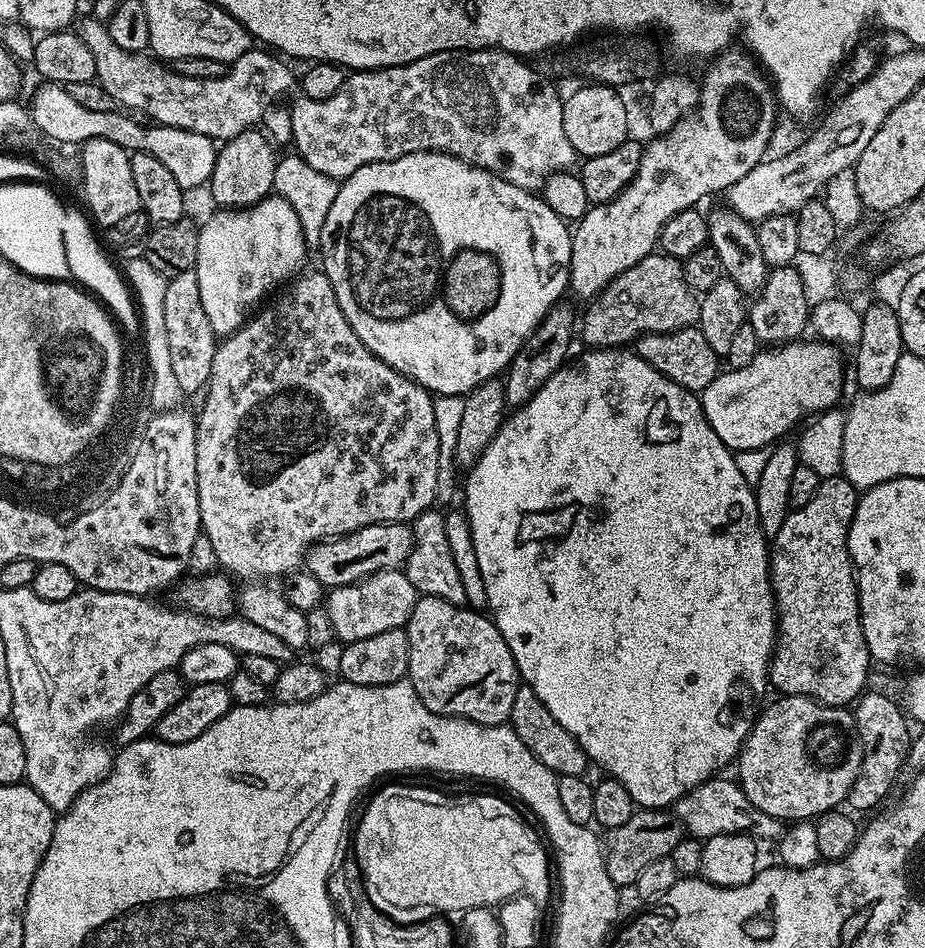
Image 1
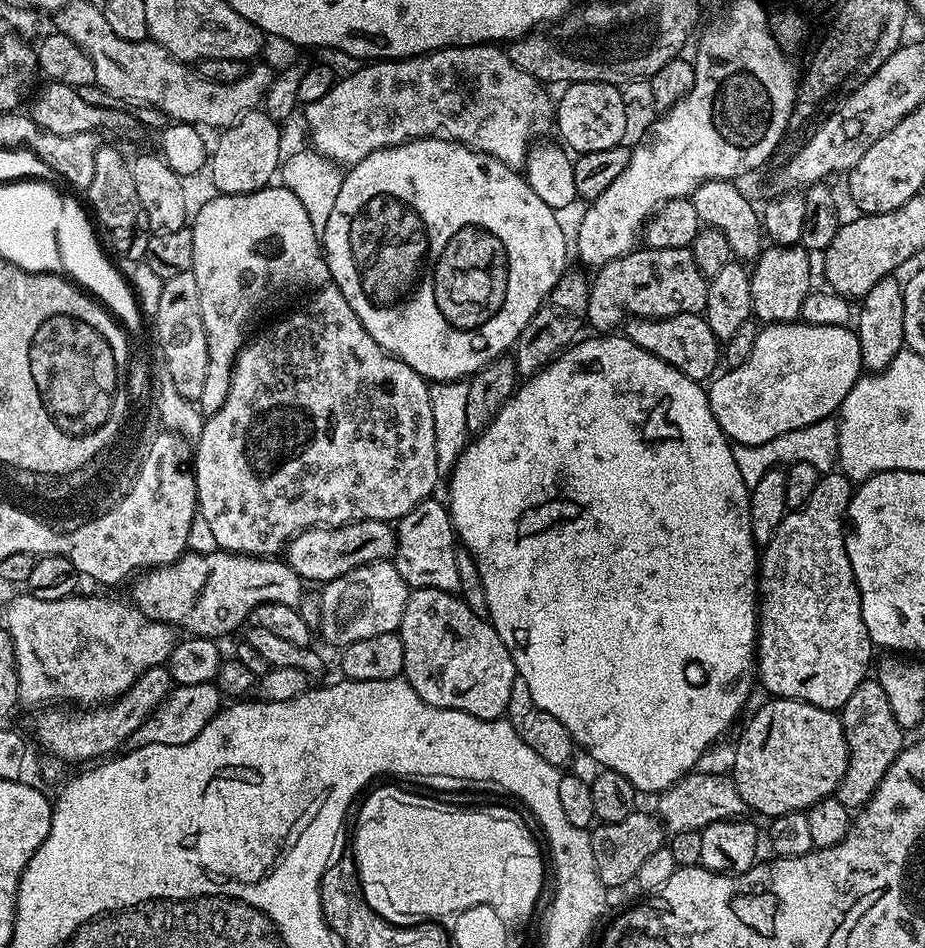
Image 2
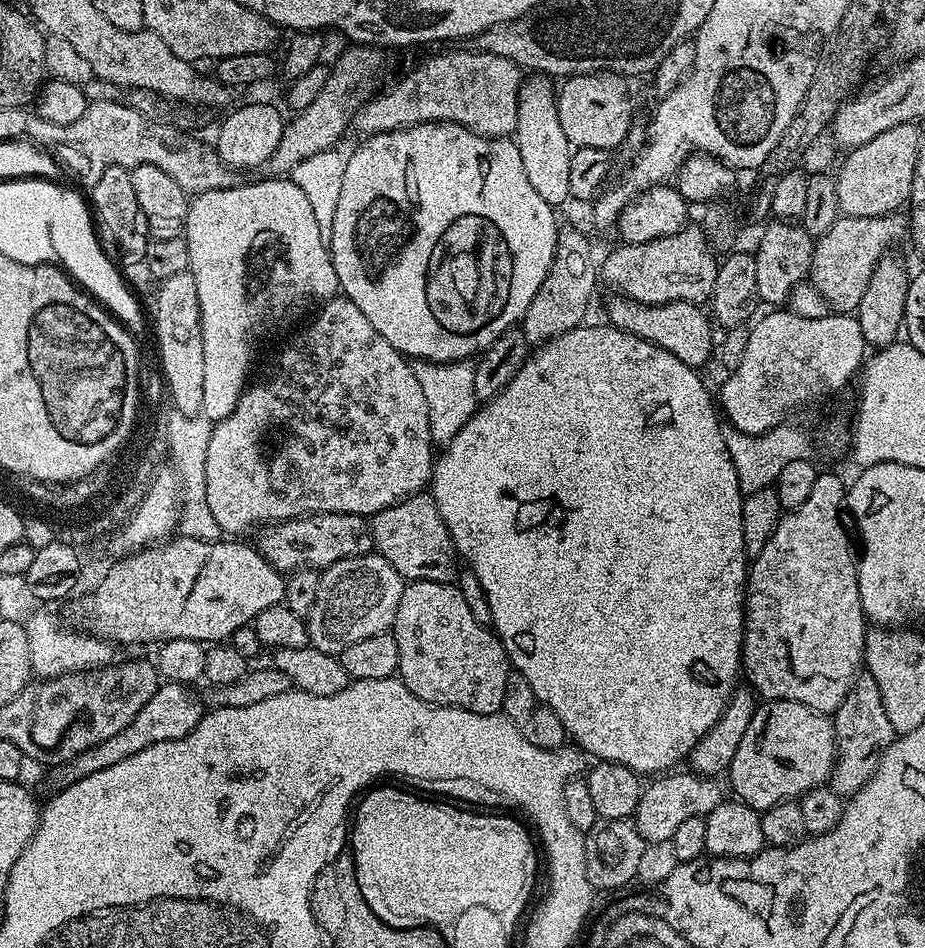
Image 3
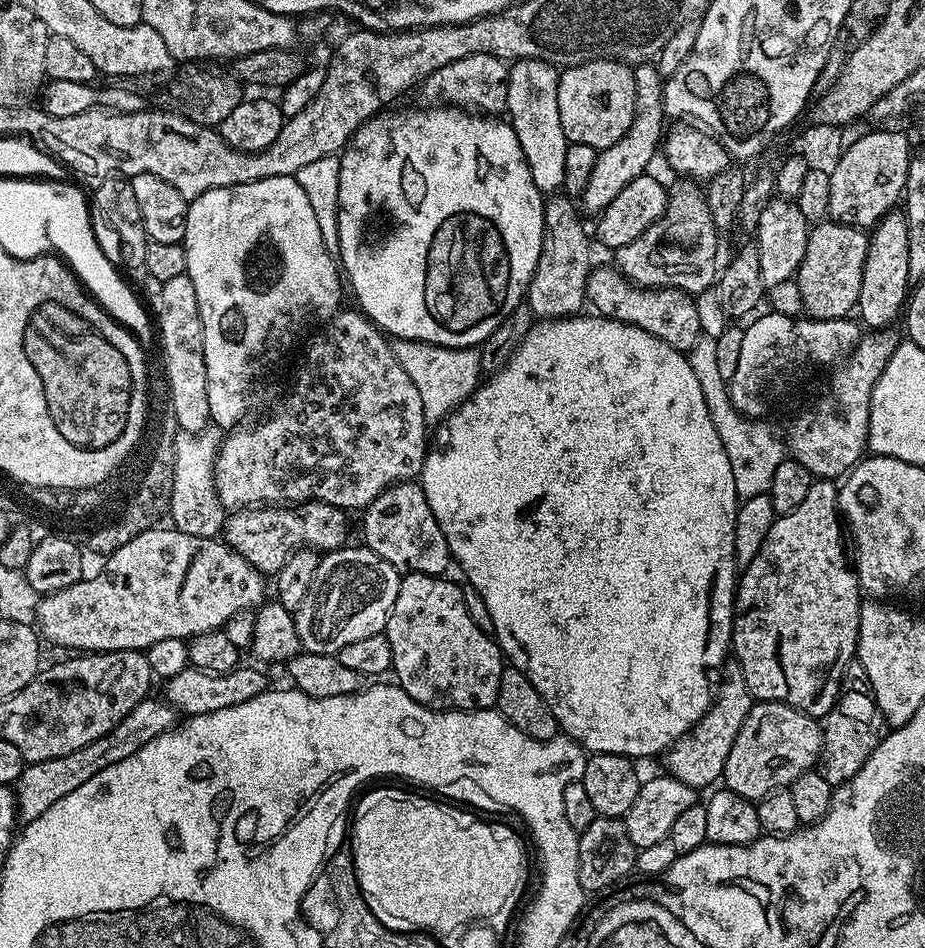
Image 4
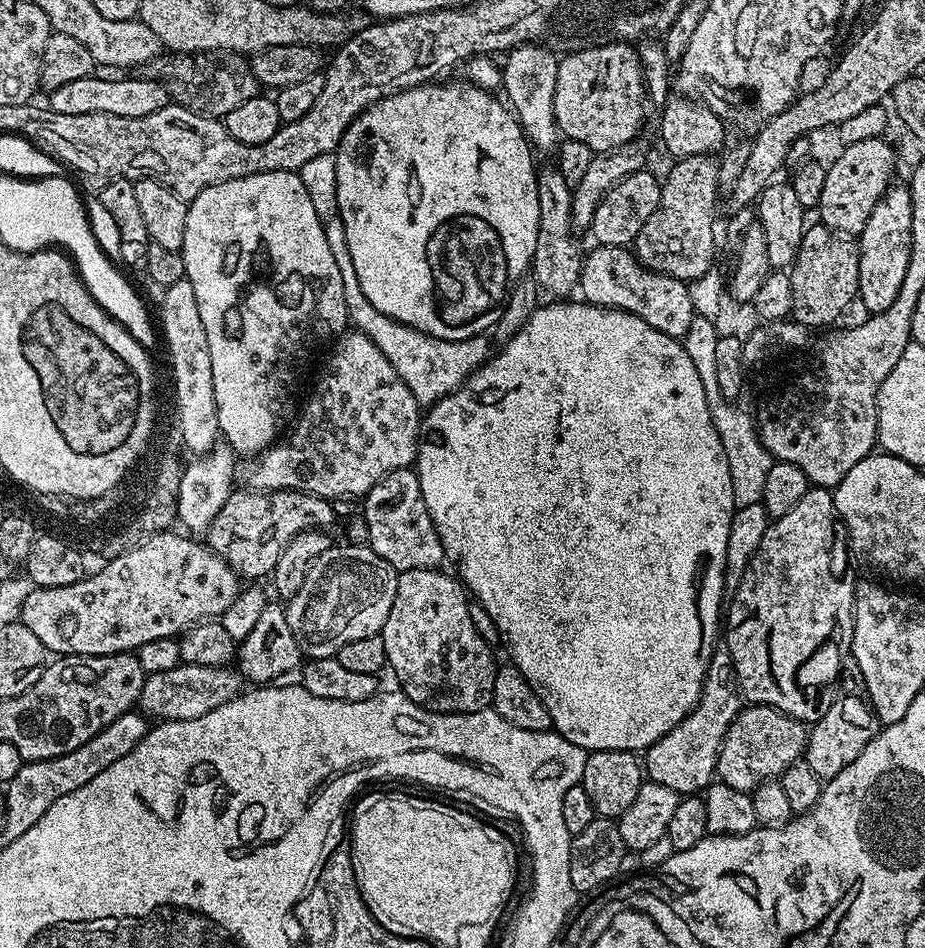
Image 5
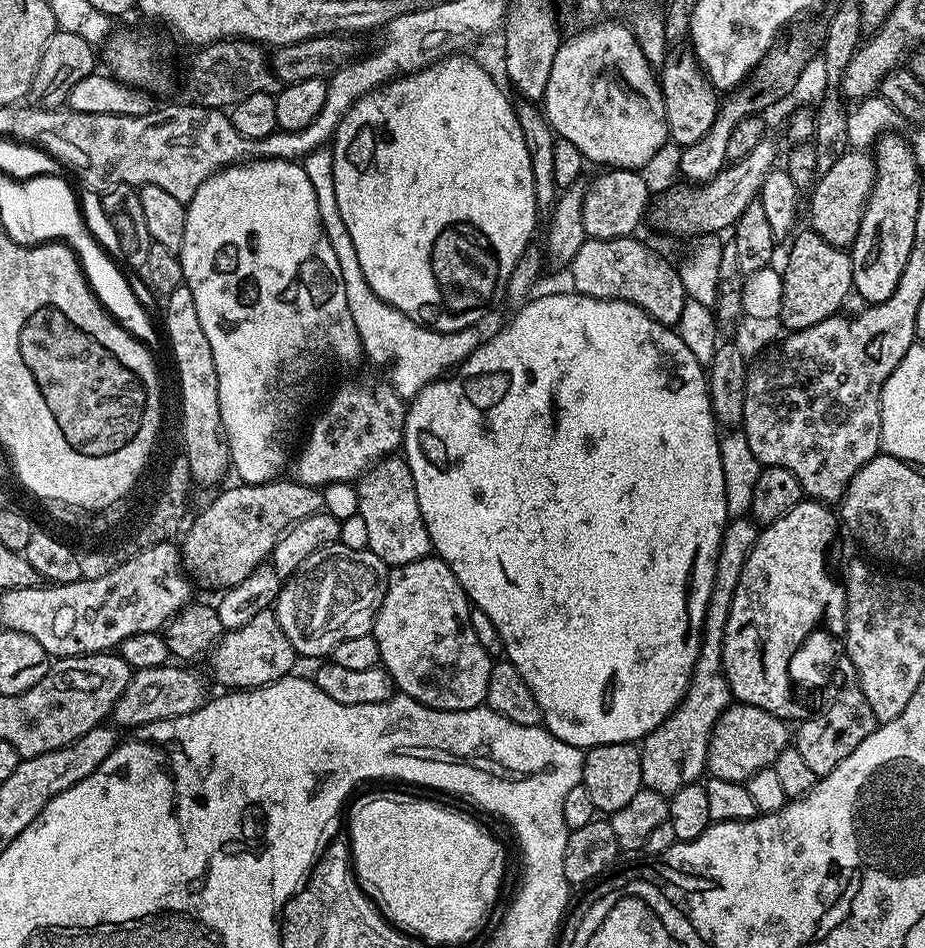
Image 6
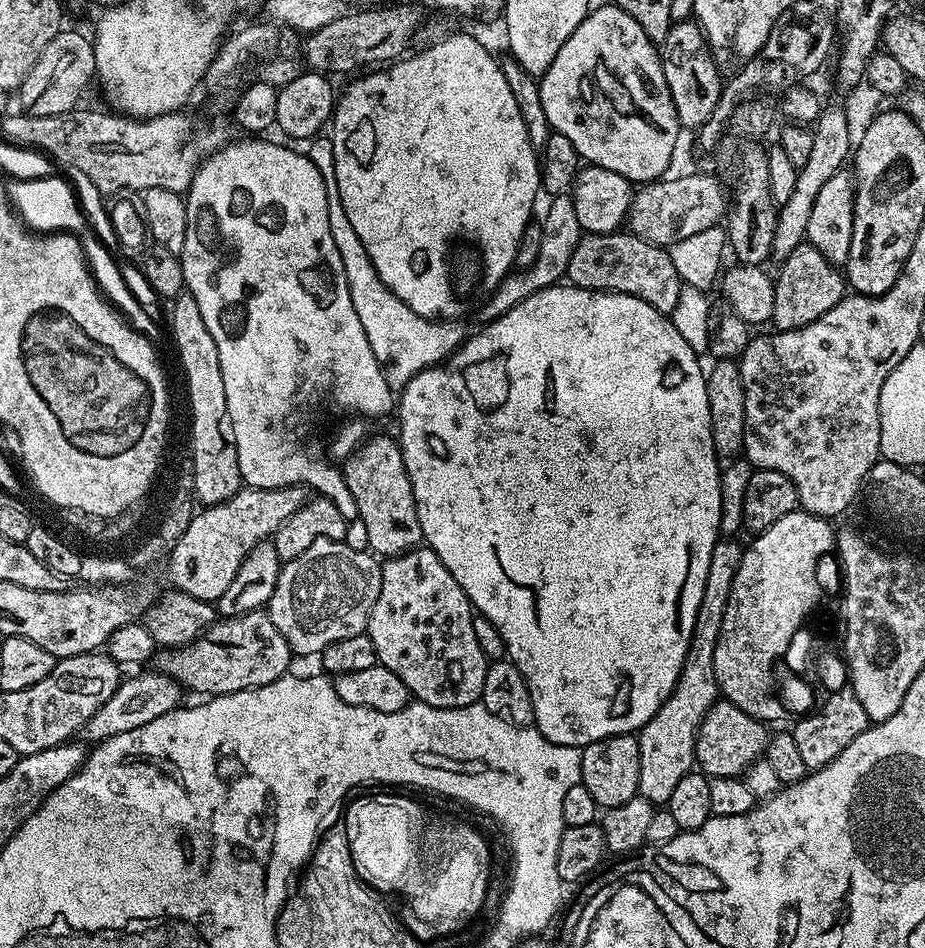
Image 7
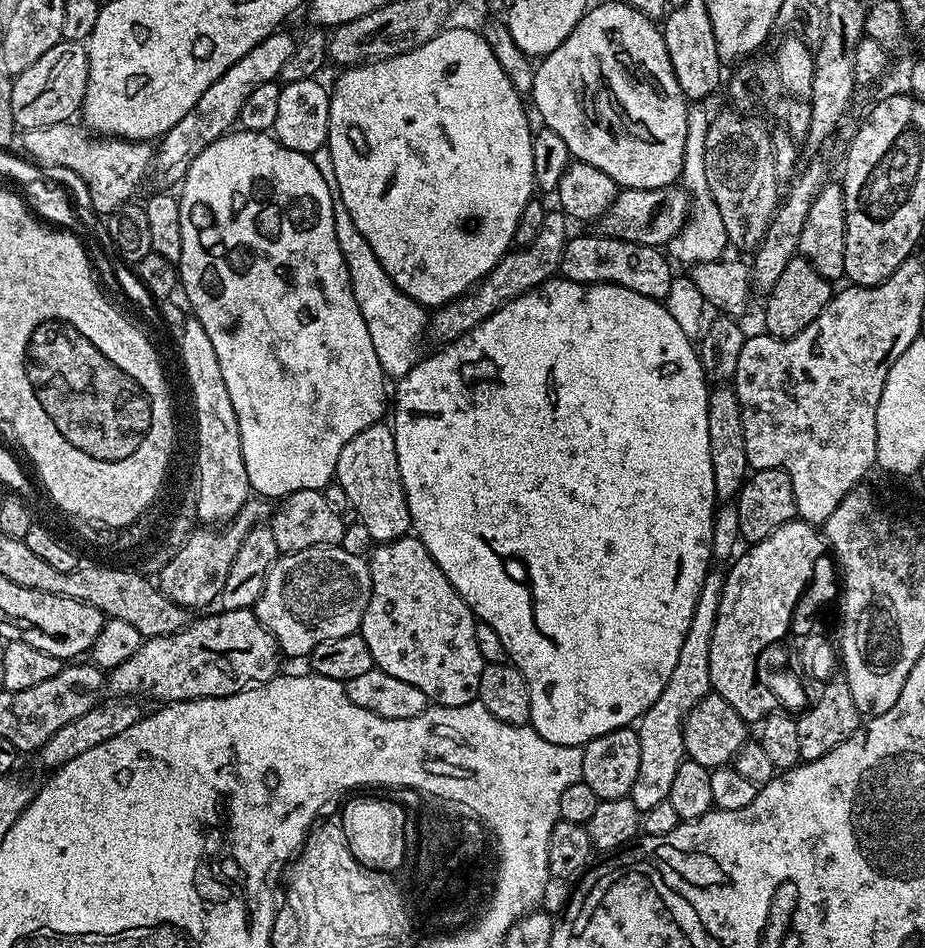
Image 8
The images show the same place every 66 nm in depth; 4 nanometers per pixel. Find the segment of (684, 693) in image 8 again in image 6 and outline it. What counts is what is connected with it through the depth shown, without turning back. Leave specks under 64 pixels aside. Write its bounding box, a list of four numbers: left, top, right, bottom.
[639,516,758,797]

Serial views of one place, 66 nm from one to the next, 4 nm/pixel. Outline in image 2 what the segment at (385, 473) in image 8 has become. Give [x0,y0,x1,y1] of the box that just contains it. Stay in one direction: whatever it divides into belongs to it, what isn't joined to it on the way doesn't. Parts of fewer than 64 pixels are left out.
[394,498,459,594]

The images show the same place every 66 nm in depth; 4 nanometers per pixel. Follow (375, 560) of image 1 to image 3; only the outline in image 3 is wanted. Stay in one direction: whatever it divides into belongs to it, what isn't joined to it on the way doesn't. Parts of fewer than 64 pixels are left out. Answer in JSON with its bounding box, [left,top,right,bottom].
[258,512,374,574]

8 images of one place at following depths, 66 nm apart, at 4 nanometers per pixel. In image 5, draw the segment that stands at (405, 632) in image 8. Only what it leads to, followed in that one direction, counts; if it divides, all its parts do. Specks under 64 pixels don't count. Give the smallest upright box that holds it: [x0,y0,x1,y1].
[380,568,498,712]

